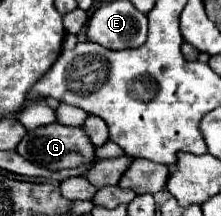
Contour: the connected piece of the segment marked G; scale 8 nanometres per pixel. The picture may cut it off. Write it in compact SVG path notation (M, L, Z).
M51 123L47 127L39 127L35 131L29 131L23 141L17 147L17 153L25 157L27 161L45 167L49 171L61 171L61 169L77 169L81 165L91 165L97 161L95 157L95 145L91 143L89 135L83 127L65 127L61 123Z

